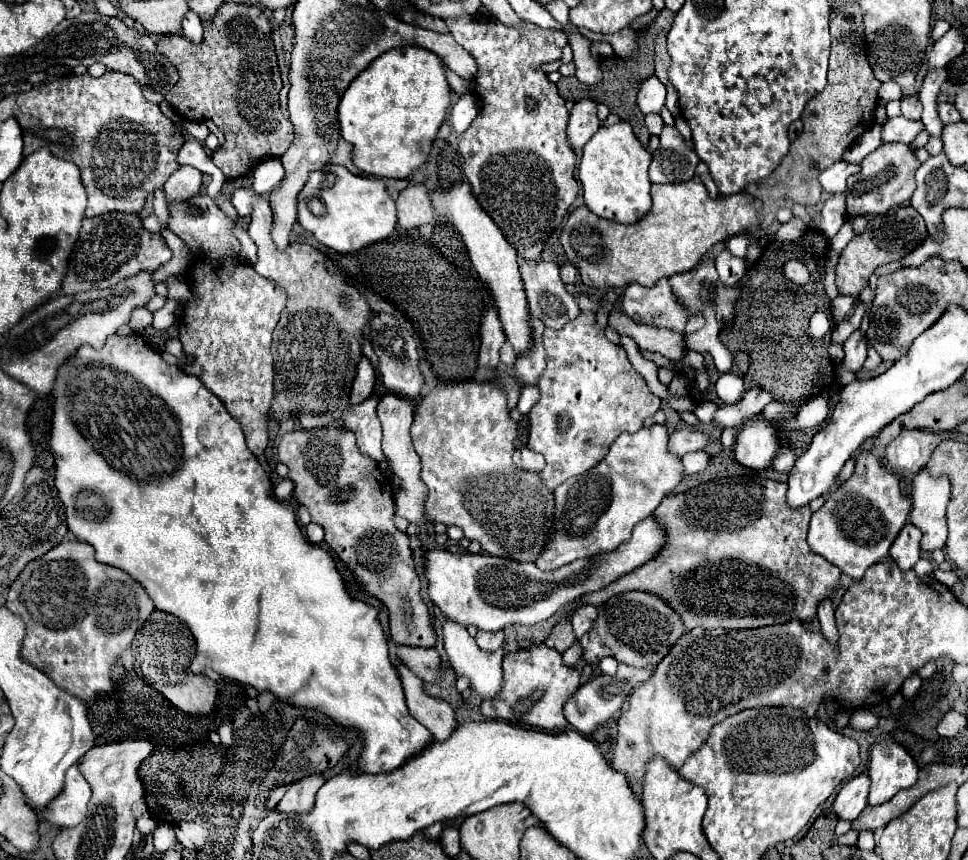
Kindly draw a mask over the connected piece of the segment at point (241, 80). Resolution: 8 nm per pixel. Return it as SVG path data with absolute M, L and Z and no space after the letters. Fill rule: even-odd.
M227 2L203 22L201 44L175 34L157 40L157 48L179 72L179 82L167 94L171 108L185 120L213 120L225 134L225 144L213 152L213 162L225 180L247 174L263 158L283 156L293 144L295 128L279 108L281 74L271 42L271 22L259 6Z

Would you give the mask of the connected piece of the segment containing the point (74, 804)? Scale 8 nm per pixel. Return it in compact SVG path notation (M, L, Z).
M71 766L65 776L65 788L61 796L57 796L53 804L49 804L49 812L45 814L45 818L51 824L73 828L85 820L89 800L91 800L89 782L83 778L77 766Z

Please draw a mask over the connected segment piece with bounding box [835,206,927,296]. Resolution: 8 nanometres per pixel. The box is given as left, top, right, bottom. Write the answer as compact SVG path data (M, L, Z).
M911 206L897 208L895 212L889 212L885 216L869 216L869 224L865 232L857 234L839 256L839 264L835 268L839 294L859 296L859 292L867 286L877 266L905 258L907 254L911 254L917 246L921 246L927 240L925 236L927 236L925 222L921 220L921 214Z

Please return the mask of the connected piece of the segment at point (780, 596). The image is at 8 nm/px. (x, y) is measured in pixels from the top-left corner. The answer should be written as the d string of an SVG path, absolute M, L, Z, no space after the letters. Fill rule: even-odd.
M721 478L715 482L707 482L707 484L699 484L687 492L681 494L669 494L665 496L665 500L659 504L657 512L653 512L655 520L661 524L661 528L665 528L665 546L659 550L659 554L655 558L651 558L649 562L645 562L643 566L635 568L633 572L621 576L619 580L615 580L613 584L609 584L607 588L599 590L599 592L591 592L587 596L583 596L581 600L573 602L567 606L565 616L561 616L563 620L569 620L573 616L573 610L579 606L601 606L605 600L609 600L611 596L617 596L621 592L631 592L631 590L639 590L639 592L649 592L655 594L657 598L661 598L673 612L677 612L685 624L685 630L693 630L693 628L705 628L705 630L715 630L715 628L725 628L725 630L745 630L745 628L759 628L759 626L771 626L771 624L785 624L789 620L793 620L795 616L801 622L809 622L815 612L817 612L817 604L825 598L831 598L837 584L839 584L839 568L833 568L833 564L829 564L825 558L817 556L811 552L811 548L807 546L807 526L811 520L811 510L809 506L799 508L797 512L793 512L787 504L785 504L785 492L787 492L787 484L783 482L773 482L773 480L763 480L763 478Z

